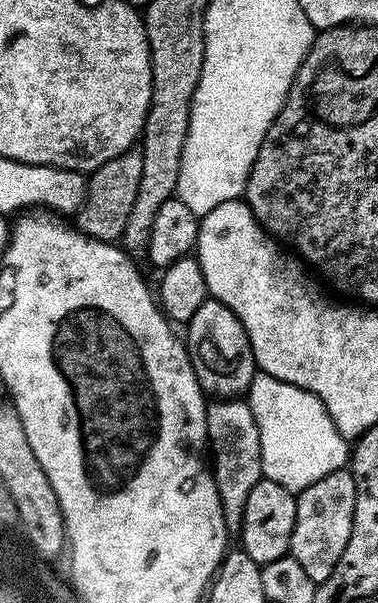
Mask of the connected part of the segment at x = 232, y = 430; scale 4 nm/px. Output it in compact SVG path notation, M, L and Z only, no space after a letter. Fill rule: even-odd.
M240 397L217 398L209 402L206 425L212 474L216 477L216 488L222 501L226 525L229 532L236 533L241 530L243 511L246 509L246 499L250 489L259 483L264 473L258 425L250 405Z

